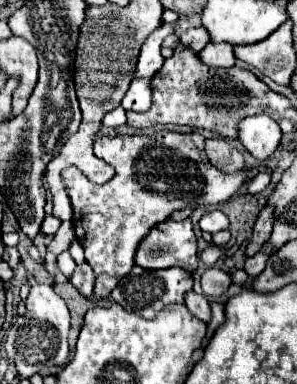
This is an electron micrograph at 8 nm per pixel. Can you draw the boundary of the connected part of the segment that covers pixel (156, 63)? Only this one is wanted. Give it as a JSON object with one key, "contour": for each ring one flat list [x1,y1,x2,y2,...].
{"contour":[[164,23,160,25,142,45,138,65,136,65,136,77,152,77,164,63,164,57,160,55,160,43,166,35,174,33,176,23]]}

